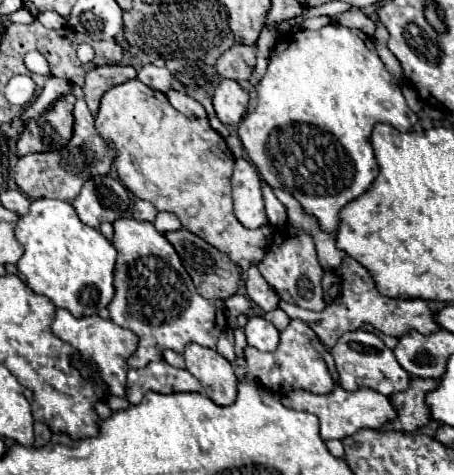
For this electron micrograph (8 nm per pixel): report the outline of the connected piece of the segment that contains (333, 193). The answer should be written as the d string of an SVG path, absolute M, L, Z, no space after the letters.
M329 23L329 25L321 27L319 31L301 29L297 33L285 33L279 39L279 43L273 49L273 53L271 53L267 71L265 71L263 79L259 81L259 85L257 85L257 95L259 95L257 109L251 115L245 115L241 119L241 123L239 123L239 137L243 141L243 147L245 147L251 163L261 173L263 181L267 181L273 189L283 189L285 193L293 195L303 205L303 209L307 213L311 213L311 215L315 215L319 219L319 223L321 223L321 227L325 231L335 231L337 229L337 223L341 221L341 217L339 217L341 209L347 203L351 203L353 199L361 197L373 185L373 181L379 175L379 167L377 167L377 161L373 159L373 147L371 147L371 131L373 131L373 127L377 123L393 125L399 131L409 131L413 127L413 111L407 107L405 97L403 97L403 91L401 91L401 85L397 83L397 79L385 69L383 61L379 59L379 55L375 53L375 49L361 37L361 31L359 29L349 29L349 27L343 27L339 23Z

